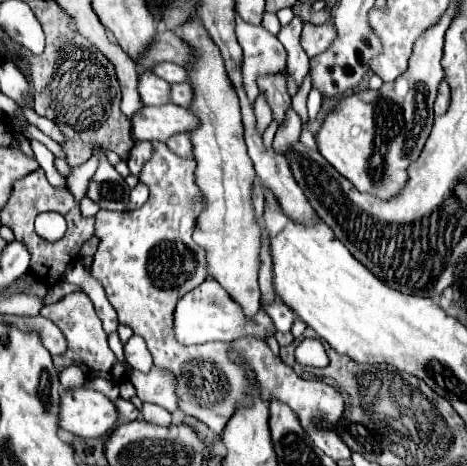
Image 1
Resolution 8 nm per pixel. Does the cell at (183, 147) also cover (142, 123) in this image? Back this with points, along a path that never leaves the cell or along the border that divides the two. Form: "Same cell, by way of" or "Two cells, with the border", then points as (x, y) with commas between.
Two cells, with the border (166, 144), (169, 141), (169, 138), (171, 138), (171, 136), (174, 136), (175, 134), (187, 133), (188, 135), (190, 135)

